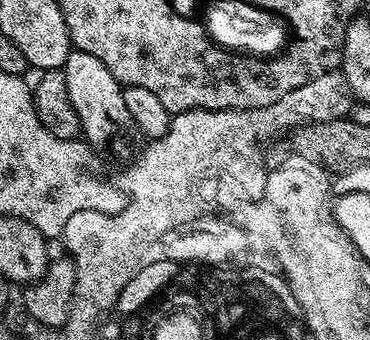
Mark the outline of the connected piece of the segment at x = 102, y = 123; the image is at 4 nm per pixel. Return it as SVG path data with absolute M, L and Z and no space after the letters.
M72 49L67 55L62 72L65 76L65 88L69 88L73 112L77 112L79 129L88 147L96 151L104 150L115 158L130 159L131 134L136 133L135 121L133 116L129 116L129 108L125 105L124 87L119 85L113 72L109 72L109 68L105 68L105 64L97 60L97 56L89 56L89 52L76 49Z

